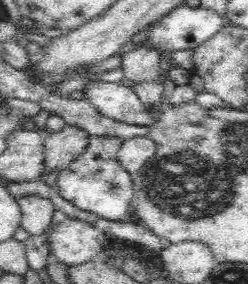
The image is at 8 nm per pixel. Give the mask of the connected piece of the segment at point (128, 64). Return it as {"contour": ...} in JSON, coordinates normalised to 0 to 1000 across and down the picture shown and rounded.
{"contour":[[[548,158],[544,169],[492,194],[488,236],[500,250],[500,268],[536,289],[581,289],[593,282],[641,282],[641,218],[653,187],[609,162]]]}

